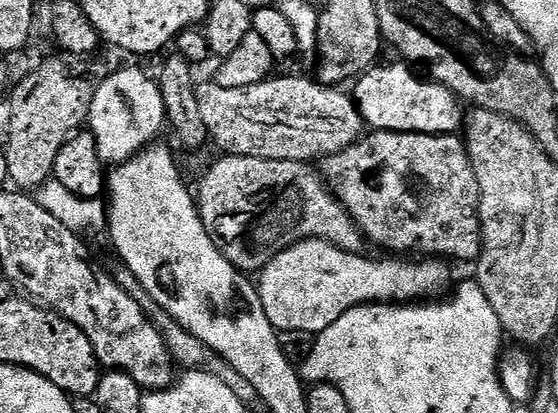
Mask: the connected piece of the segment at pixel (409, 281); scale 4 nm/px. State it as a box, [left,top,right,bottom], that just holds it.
[258,239,448,335]

